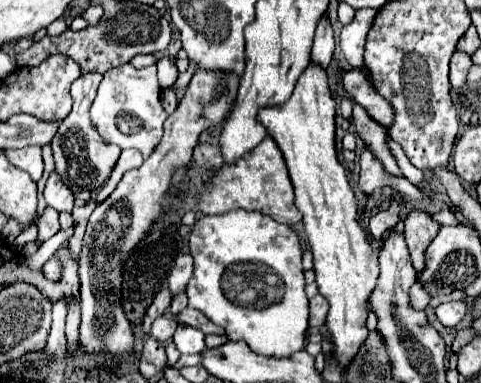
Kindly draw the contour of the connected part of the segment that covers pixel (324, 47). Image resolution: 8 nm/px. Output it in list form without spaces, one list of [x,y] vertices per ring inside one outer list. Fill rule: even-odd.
[[[322,17],[316,29],[314,45],[312,45],[312,65],[318,65],[326,69],[332,61],[334,53],[334,37],[332,37],[332,27],[328,25],[328,19]]]

